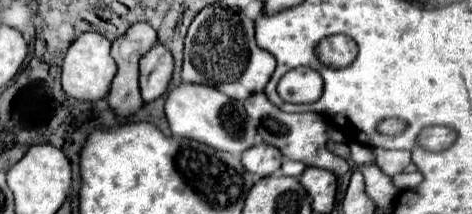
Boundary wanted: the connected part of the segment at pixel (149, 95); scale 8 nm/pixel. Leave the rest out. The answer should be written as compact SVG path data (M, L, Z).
M157 44L149 54L141 58L141 96L145 102L153 102L167 92L173 76L173 56L161 44Z

